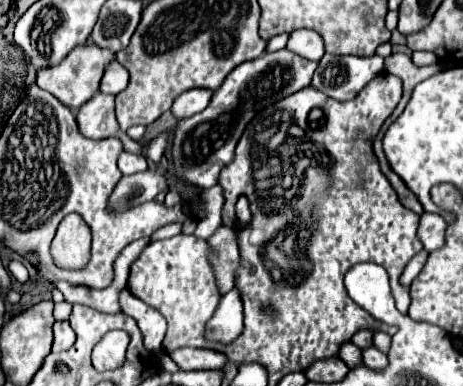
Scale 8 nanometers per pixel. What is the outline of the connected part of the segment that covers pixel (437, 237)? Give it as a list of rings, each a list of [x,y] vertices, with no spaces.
[[[422,213],[420,215],[418,237],[428,253],[444,245],[444,229],[446,229],[446,221],[438,213]]]

